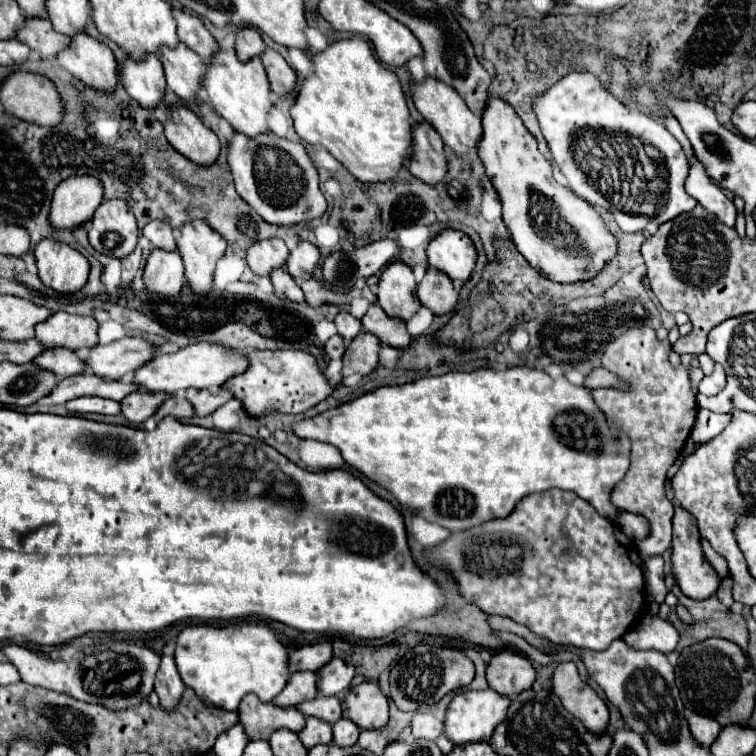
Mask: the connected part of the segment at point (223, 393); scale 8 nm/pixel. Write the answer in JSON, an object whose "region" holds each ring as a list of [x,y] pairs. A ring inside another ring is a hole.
{"region":[[[197,388],[187,390],[187,400],[193,404],[197,416],[213,414],[219,406],[223,406],[231,398],[233,398],[233,394],[227,388],[221,388],[215,394],[211,390],[197,390]]]}

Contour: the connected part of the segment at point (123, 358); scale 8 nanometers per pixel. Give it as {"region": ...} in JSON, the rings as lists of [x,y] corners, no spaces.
{"region":[[[125,336],[111,344],[97,344],[89,350],[87,370],[111,380],[131,378],[137,368],[153,360],[155,346],[141,336]]]}

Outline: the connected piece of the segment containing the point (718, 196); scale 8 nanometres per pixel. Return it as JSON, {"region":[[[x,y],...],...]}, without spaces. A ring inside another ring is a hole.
{"region":[[[697,156],[691,158],[689,162],[689,174],[685,180],[685,190],[711,214],[715,214],[719,220],[723,220],[723,224],[727,226],[735,226],[735,204],[733,200],[729,200],[723,190],[719,188],[719,184],[715,184],[707,172],[705,166],[701,164],[701,160]]]}

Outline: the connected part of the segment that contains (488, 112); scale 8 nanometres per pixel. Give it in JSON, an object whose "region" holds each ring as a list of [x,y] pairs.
{"region":[[[489,98],[483,112],[479,158],[503,202],[503,222],[517,252],[545,278],[559,284],[595,278],[617,254],[617,240],[603,216],[553,178],[553,166],[537,148],[517,112],[499,98]]]}

